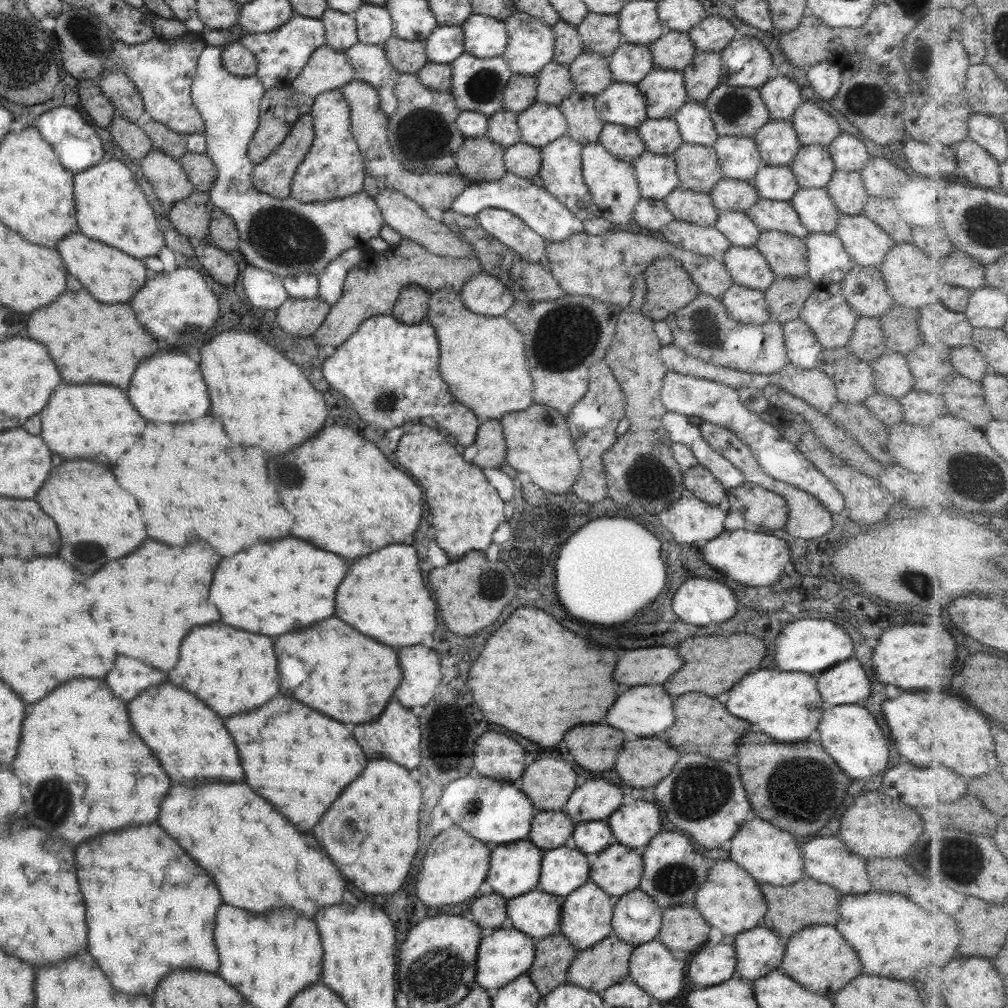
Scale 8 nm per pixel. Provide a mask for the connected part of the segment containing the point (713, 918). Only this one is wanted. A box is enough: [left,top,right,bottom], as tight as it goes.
[692,859,767,934]

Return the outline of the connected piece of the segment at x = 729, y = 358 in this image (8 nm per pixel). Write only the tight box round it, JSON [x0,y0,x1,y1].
[664,294,788,374]

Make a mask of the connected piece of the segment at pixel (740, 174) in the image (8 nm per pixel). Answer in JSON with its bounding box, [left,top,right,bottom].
[710,136,765,182]

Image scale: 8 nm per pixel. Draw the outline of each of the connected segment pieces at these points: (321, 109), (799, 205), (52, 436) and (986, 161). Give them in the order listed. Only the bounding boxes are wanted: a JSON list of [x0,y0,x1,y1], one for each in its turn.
[[290,90,362,203],[789,187,841,233],[39,384,145,464],[954,138,1002,189]]

